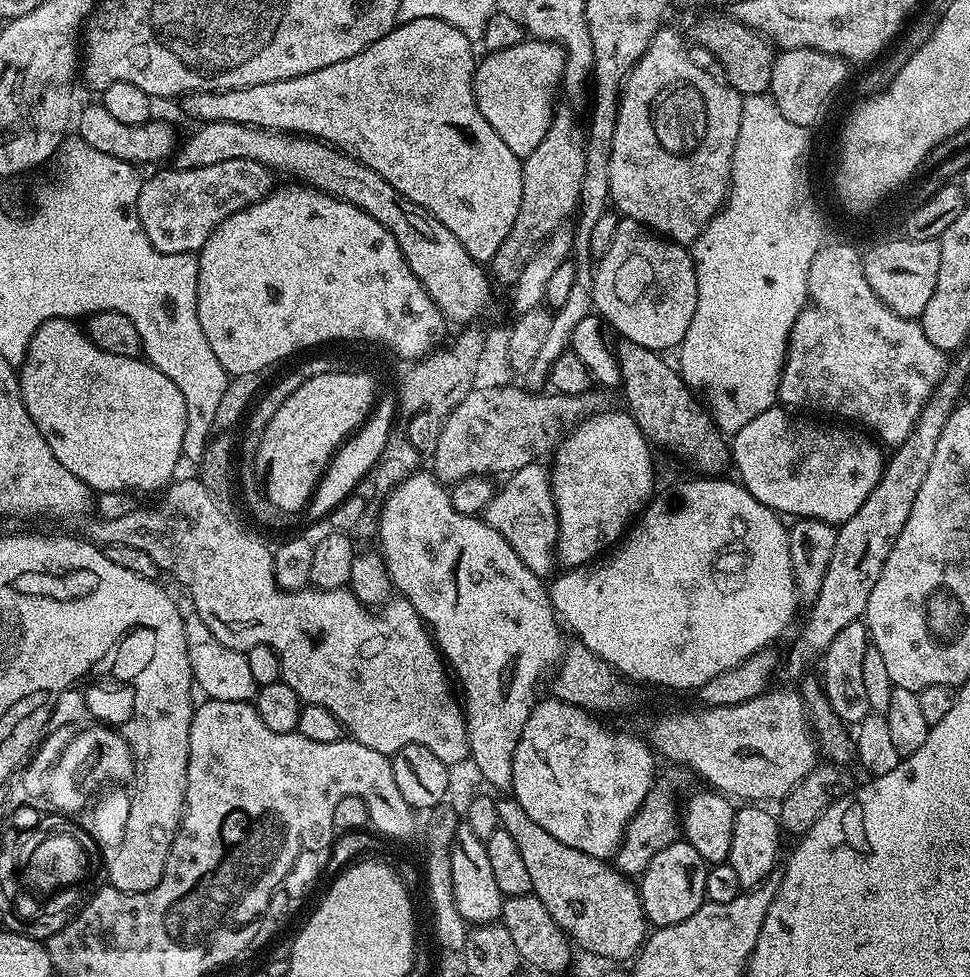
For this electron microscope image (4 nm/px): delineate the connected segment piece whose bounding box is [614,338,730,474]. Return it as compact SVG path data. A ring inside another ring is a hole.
M620 338L614 344L614 355L620 365L620 384L624 388L624 396L628 399L627 407L640 423L640 428L653 445L661 444L669 448L676 456L689 460L696 468L701 468L704 474L720 474L724 467L730 464L730 444L725 433L716 426L713 413L696 401L697 393L688 387L684 377L675 367L672 368L663 359L661 353L651 352L646 346L638 346L634 342Z

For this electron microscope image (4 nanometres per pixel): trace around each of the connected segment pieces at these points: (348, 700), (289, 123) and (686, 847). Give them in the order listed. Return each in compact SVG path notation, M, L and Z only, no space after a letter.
M195 475L188 476L185 480L179 480L177 479L163 489L162 495L159 497L161 500L153 508L137 506L132 511L122 514L122 518L117 520L93 518L88 524L87 539L100 546L125 544L126 546L135 546L138 550L146 550L146 554L150 554L150 558L161 573L169 572L188 591L188 596L192 599L193 606L196 607L193 608L195 615L200 616L202 622L206 622L206 626L210 626L210 634L214 634L214 638L218 638L218 642L222 642L222 646L230 646L234 650L245 654L259 644L273 648L280 656L280 680L288 684L290 690L294 690L294 694L304 704L326 706L326 710L330 710L330 714L334 714L334 718L338 718L338 722L344 724L345 733L351 739L362 742L362 746L370 746L370 750L378 750L378 754L392 758L402 750L402 746L421 744L426 746L426 750L430 750L437 758L442 758L442 762L447 765L462 762L463 759L469 757L468 725L461 701L454 691L454 684L450 679L446 661L440 655L440 650L436 647L436 641L432 639L432 633L429 632L428 625L424 623L424 619L420 617L418 610L414 610L414 606L410 606L408 600L393 598L379 610L369 610L362 602L358 602L358 598L348 588L317 590L315 587L309 586L302 589L301 592L285 592L283 588L276 585L276 579L274 578L274 570L272 569L273 549L271 547L267 548L254 533L247 532L238 521L231 520L220 509L223 508L221 501L217 500L210 490L206 490L206 486L202 486L202 482Z
M419 18L415 19L414 22L406 22L393 28L390 34L386 34L382 38L378 38L378 42L366 46L366 50L354 54L354 58L334 62L334 66L322 66L322 70L314 70L314 74L306 74L298 78L282 78L278 82L262 82L258 86L246 86L225 92L189 92L183 97L182 103L184 103L185 114L193 116L196 122L250 124L254 128L270 128L278 132L323 140L324 143L339 148L345 156L353 156L358 162L370 166L370 170L382 174L382 178L386 178L386 182L390 182L390 186L394 186L394 190L398 190L398 194L402 194L410 202L414 202L425 208L430 214L434 214L434 218L438 218L438 222L442 222L442 226L446 226L446 230L450 230L450 234L454 234L454 238L458 238L458 242L462 242L462 246L466 250L466 254L470 254L470 258L481 262L491 262L500 253L502 242L506 242L506 238L518 218L518 210L522 206L522 170L524 166L521 157L516 156L514 150L510 150L510 146L506 146L506 142L502 142L502 138L498 138L494 126L490 126L490 122L486 122L486 118L482 118L482 110L478 110L478 102L472 89L472 76L476 73L478 60L477 57L472 57L472 48L474 48L473 41L469 40L462 30L456 29L438 18Z
M678 838L666 850L658 850L646 866L644 875L639 877L638 891L644 907L644 916L653 929L674 926L686 922L706 902L706 874L709 863L705 861L694 846L684 838Z

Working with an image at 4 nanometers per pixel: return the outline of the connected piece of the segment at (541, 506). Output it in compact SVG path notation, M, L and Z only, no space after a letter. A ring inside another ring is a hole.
M537 462L522 466L518 471L511 473L508 480L492 497L487 508L482 513L485 520L510 546L514 546L514 554L530 566L532 573L538 577L547 577L552 567L557 567L556 539L558 538L558 514L556 503L552 497L552 477L547 467Z

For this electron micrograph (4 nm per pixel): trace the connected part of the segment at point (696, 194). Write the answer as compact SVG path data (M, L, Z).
M668 27L656 31L646 54L642 54L620 90L618 126L614 126L614 146L610 150L610 204L621 217L637 220L677 244L691 246L728 199L744 97L696 64L683 38Z

